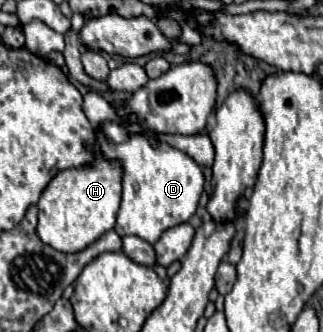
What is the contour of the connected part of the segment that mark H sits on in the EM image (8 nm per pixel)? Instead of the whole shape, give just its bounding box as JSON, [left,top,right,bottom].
[37,141,123,253]

